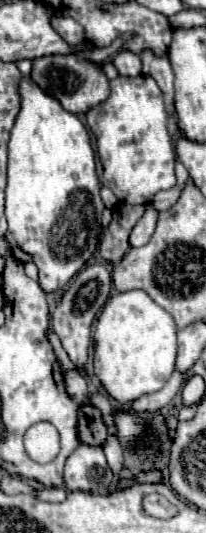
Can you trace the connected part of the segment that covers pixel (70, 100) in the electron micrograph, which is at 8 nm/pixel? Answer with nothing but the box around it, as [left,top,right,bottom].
[31,55,109,115]

